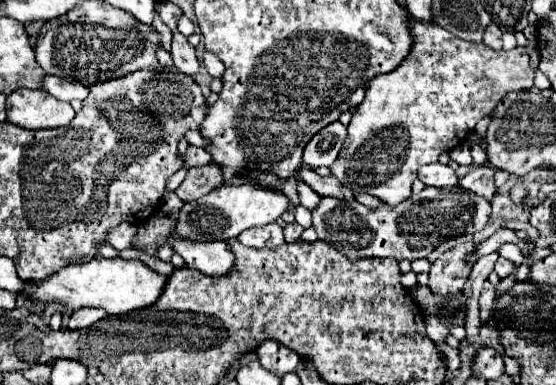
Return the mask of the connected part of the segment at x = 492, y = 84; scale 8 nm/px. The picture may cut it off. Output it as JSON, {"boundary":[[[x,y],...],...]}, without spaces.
{"boundary":[[[411,17],[413,49],[407,59],[391,73],[371,79],[363,103],[353,111],[349,135],[341,147],[337,161],[331,165],[331,175],[345,187],[359,193],[369,193],[387,205],[399,205],[411,195],[411,185],[417,179],[417,169],[425,163],[435,163],[443,151],[457,147],[475,125],[487,117],[501,97],[509,91],[525,91],[533,87],[533,69],[525,47],[511,51],[493,51],[485,43],[471,43],[451,35],[439,25],[419,25]]]}

